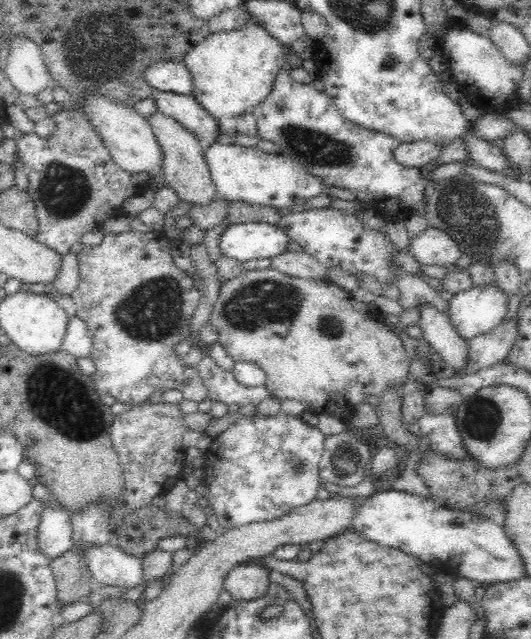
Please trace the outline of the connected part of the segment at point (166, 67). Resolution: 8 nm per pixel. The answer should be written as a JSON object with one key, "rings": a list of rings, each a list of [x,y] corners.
{"rings":[[[156,61],[144,70],[143,77],[157,91],[191,94],[192,75],[182,61]]]}

